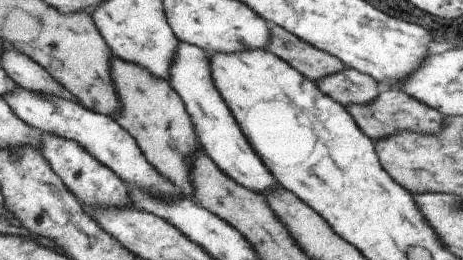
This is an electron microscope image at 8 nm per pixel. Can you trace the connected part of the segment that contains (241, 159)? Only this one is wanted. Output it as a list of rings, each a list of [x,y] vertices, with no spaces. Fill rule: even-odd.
[[[180,41],[180,49],[176,53],[176,61],[170,71],[170,85],[174,85],[176,93],[186,101],[190,115],[198,121],[198,133],[202,133],[202,145],[206,145],[206,153],[214,159],[214,163],[240,185],[256,191],[256,193],[272,193],[280,189],[280,181],[274,173],[264,165],[260,155],[248,143],[242,133],[241,123],[234,117],[233,110],[226,105],[210,69],[210,53],[205,49]]]

